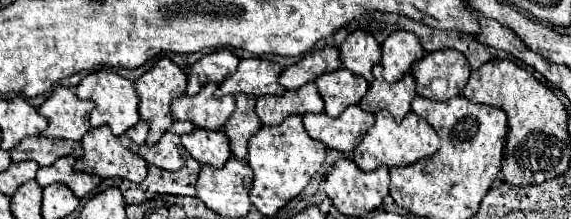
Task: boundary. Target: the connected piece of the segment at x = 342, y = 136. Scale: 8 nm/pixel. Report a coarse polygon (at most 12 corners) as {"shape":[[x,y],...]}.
{"shape":[[359,105],[335,119],[305,113],[309,137],[351,153],[371,125],[373,115]]}

